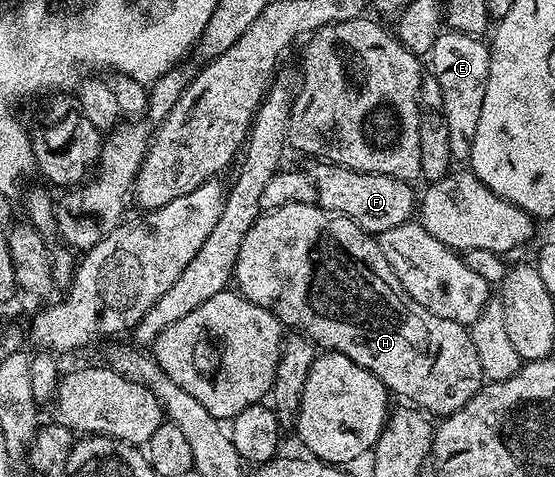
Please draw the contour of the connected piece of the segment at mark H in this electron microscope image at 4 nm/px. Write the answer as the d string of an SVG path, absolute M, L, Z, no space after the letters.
M318 204L282 205L279 209L267 211L260 215L253 223L251 230L244 235L244 243L241 244L240 255L233 272L233 281L238 292L253 303L265 307L284 326L304 333L310 341L315 342L320 350L340 353L349 359L353 359L353 363L365 367L370 373L377 375L379 382L394 396L396 393L397 396L404 397L407 400L404 402L414 402L422 412L428 415L436 413L436 418L439 419L448 417L450 413L455 413L461 407L468 405L485 384L481 359L477 357L477 347L473 347L473 339L468 326L458 325L449 319L441 319L437 315L433 315L433 311L421 307L421 303L414 301L405 291L405 287L401 287L401 279L397 279L393 267L389 267L389 259L385 259L378 240L372 234L360 227L351 218L332 215L320 209Z

